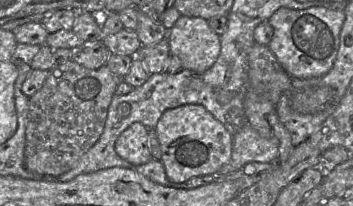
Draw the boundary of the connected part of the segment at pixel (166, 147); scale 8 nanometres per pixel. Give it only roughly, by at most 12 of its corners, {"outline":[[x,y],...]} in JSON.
{"outline":[[204,106],[155,126],[170,181],[217,174],[233,135]]}

